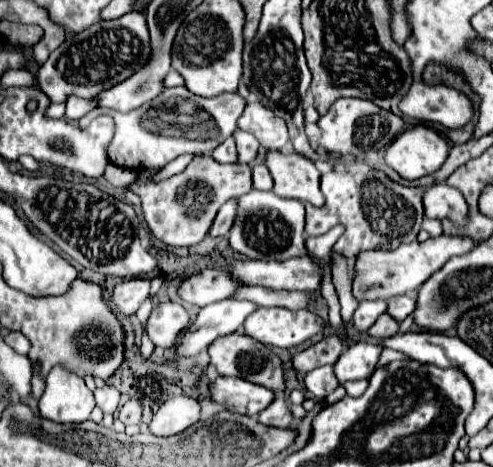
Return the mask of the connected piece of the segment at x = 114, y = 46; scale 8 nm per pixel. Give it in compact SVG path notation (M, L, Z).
M127 13L115 21L99 21L93 27L67 37L53 53L51 57L39 67L35 81L41 87L41 91L51 99L51 103L65 103L67 97L75 95L75 97L83 97L83 99L93 99L97 97L101 91L111 89L113 85L125 81L127 77L131 77L137 69L141 69L141 65L145 65L145 61L149 61L149 31L147 31L147 21L143 13Z

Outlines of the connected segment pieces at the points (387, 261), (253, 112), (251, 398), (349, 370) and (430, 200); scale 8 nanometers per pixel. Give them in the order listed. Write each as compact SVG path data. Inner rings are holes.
M437 237L437 239L427 239L423 243L413 241L399 245L397 249L385 251L365 251L359 253L355 259L355 269L353 269L353 297L361 301L373 301L373 299L383 299L389 301L395 295L405 295L413 293L421 287L423 281L429 279L437 269L441 269L451 257L465 255L471 251L475 243L467 237Z
M247 103L243 115L237 121L241 131L249 131L265 149L281 149L289 141L287 125L281 117L275 117L261 103Z
M219 377L211 385L211 399L221 403L223 409L257 417L265 407L275 401L277 395L273 395L269 389L263 389L261 385L253 385L245 379L233 379L233 377Z
M359 341L359 343L349 345L341 353L339 361L335 363L335 375L337 375L339 383L371 377L371 373L377 367L381 351L383 351L383 347L379 343L363 343L363 341Z
M447 183L427 187L423 193L423 207L429 219L451 219L455 227L467 225L469 205L463 193Z

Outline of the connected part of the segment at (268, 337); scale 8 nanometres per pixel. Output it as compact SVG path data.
M259 307L255 313L251 313L245 319L243 329L245 329L247 335L251 335L253 339L261 341L263 345L291 349L291 347L301 345L307 339L315 337L317 333L321 333L323 331L323 321L317 315L313 315L311 311L307 311L307 309L291 311L291 309L285 309L285 307L281 307L281 309L265 309L265 307Z

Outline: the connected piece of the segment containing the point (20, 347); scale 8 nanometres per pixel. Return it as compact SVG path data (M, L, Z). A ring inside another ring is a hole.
M9 333L9 337L5 339L17 353L23 353L23 355L27 355L29 353L29 349L31 349L31 345L29 345L29 341L27 341L27 337L23 335L23 333Z

